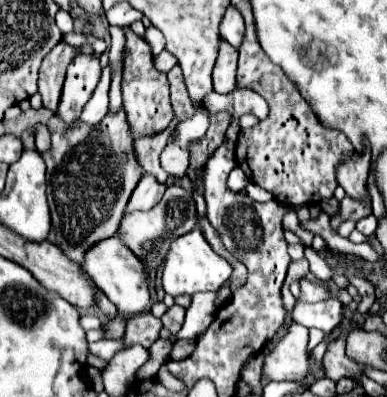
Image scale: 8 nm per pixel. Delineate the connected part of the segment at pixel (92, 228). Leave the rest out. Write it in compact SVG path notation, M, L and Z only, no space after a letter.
M124 109L118 113L108 111L96 127L80 123L64 129L64 123L54 115L48 121L48 129L52 145L42 153L42 159L46 161L48 203L52 211L50 237L72 261L82 263L86 249L96 241L116 235L126 203L142 177L136 153L132 153L132 129Z

